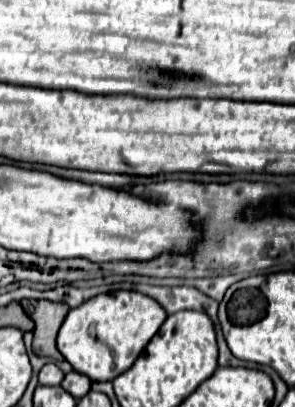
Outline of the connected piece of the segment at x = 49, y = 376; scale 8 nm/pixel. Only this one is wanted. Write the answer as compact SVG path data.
M45 364L39 372L41 386L59 386L61 380L63 380L63 372L55 364Z

